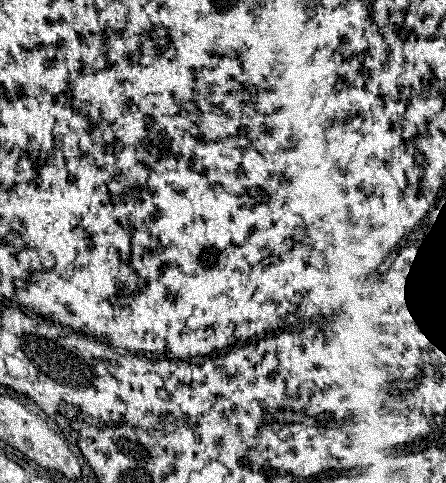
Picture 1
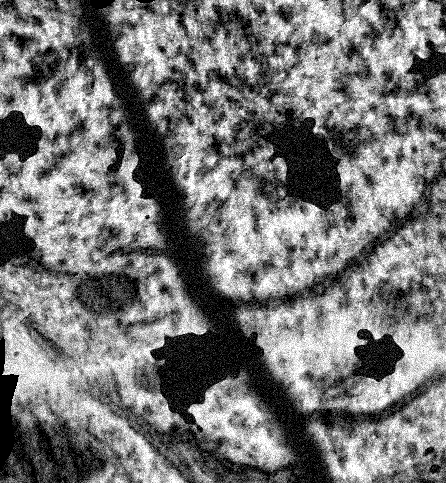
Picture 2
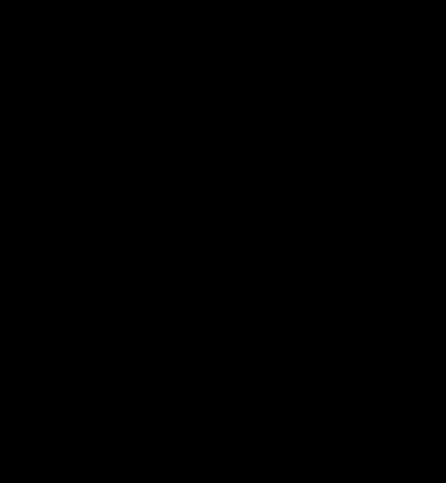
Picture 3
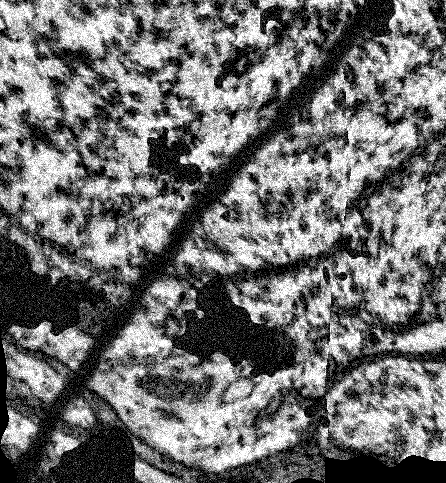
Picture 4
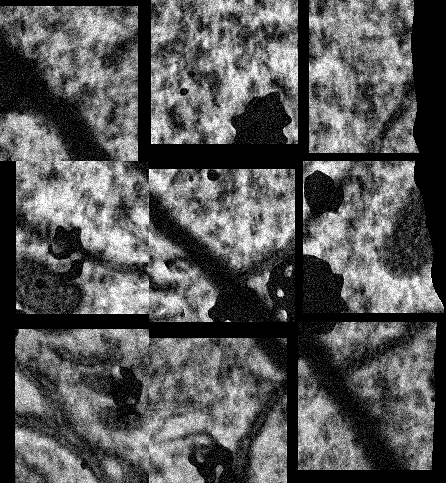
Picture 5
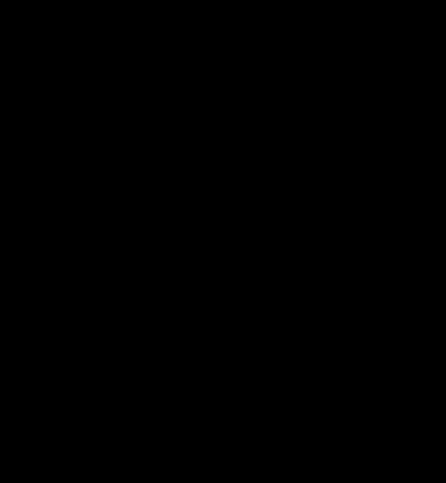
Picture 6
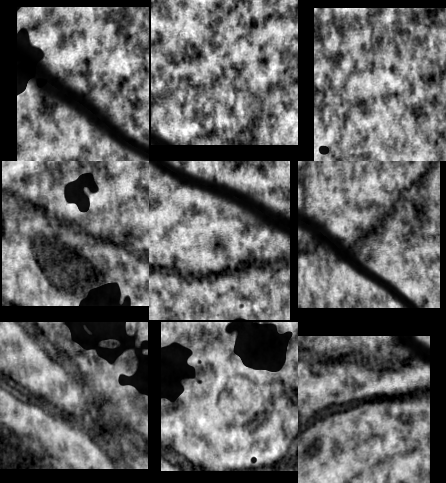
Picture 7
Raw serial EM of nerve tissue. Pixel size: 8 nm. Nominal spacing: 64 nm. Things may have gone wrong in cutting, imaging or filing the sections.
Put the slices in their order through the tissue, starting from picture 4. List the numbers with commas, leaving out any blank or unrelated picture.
4, 7, 1, 5, 2

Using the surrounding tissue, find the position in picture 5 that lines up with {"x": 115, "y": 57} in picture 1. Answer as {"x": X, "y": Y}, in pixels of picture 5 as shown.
{"x": 28, "y": 20}

